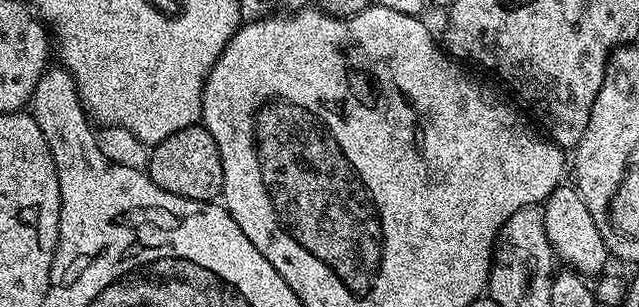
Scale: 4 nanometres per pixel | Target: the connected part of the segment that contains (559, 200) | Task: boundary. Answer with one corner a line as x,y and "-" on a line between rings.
560,183
542,204
541,216
545,219
546,235
549,236
556,258
564,266
586,277
593,277
607,267
605,265
607,257
609,258
609,250
578,188
568,185

